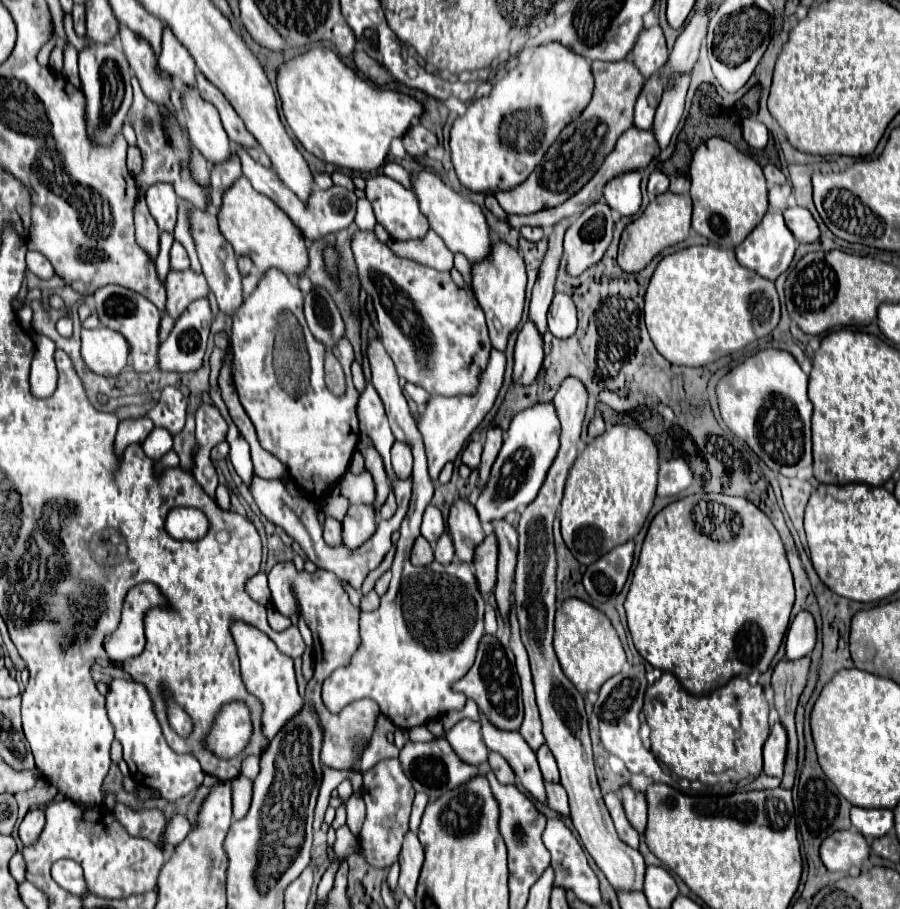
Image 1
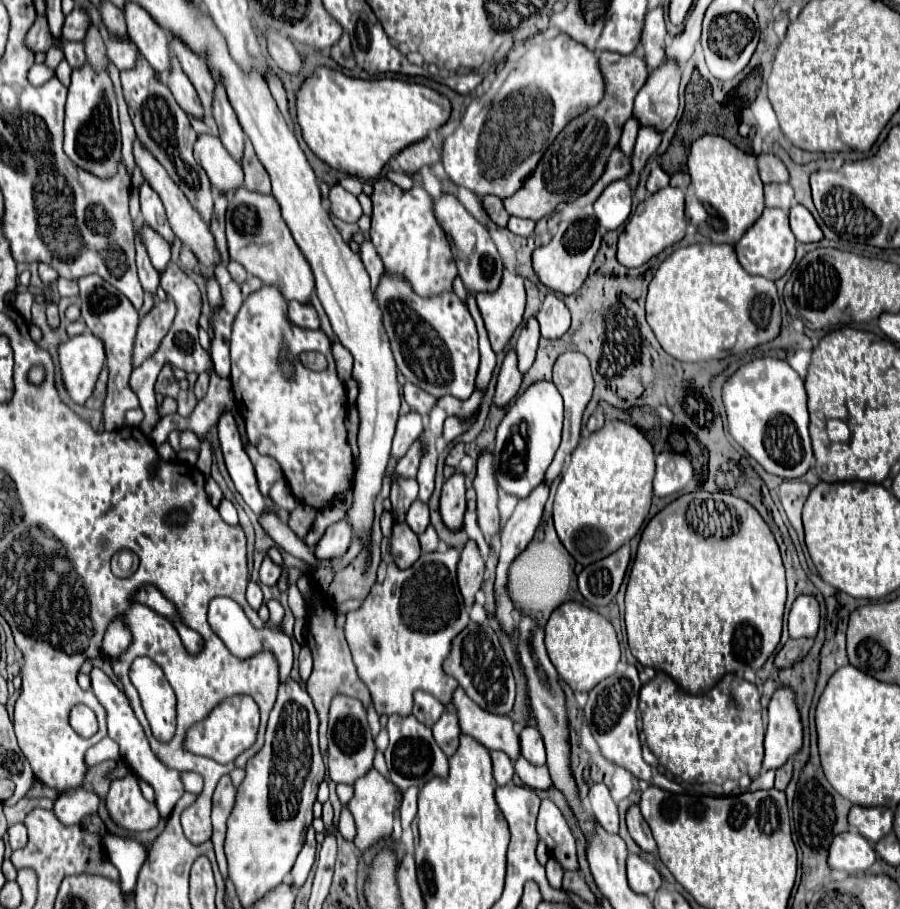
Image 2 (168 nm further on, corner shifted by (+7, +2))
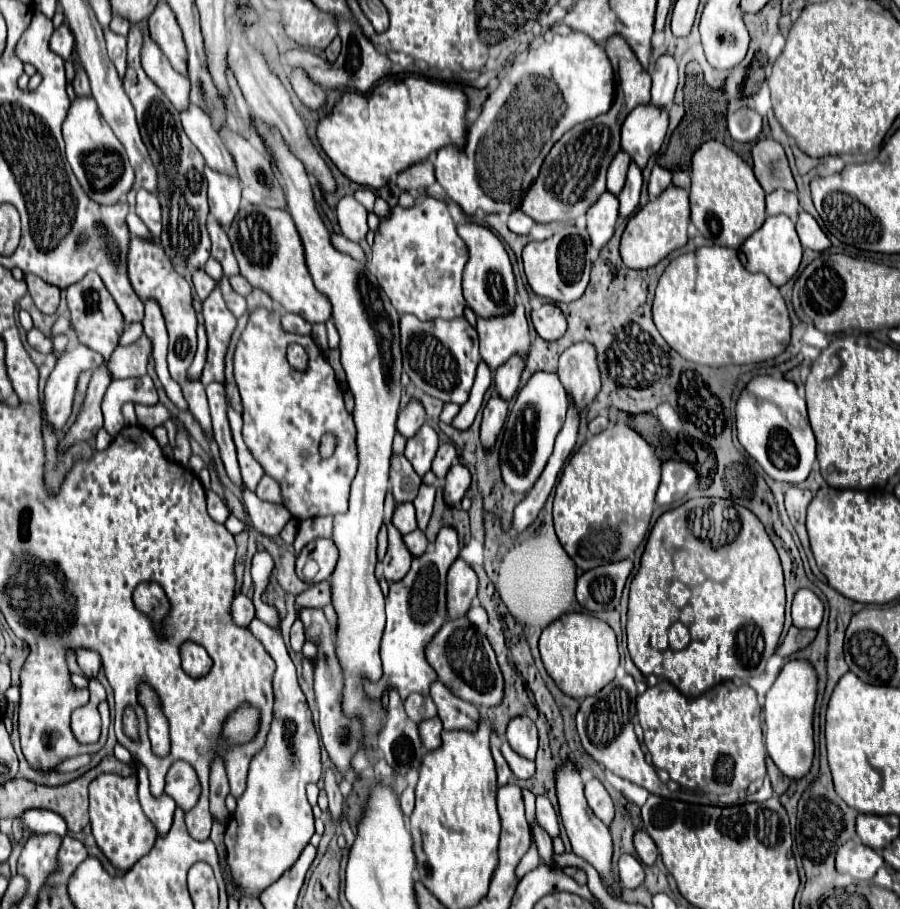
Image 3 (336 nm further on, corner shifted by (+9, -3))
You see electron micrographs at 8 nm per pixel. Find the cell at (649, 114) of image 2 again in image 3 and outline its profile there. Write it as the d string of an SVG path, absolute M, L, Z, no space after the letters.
M637 105L621 127L621 149L643 169L647 159L663 145L669 127L669 111L657 105Z

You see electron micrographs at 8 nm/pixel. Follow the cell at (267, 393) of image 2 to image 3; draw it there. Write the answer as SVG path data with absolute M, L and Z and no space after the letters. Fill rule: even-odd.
M257 307L251 311L247 327L237 343L233 365L235 365L235 381L243 401L243 439L251 449L253 457L263 465L265 473L271 475L281 485L283 501L285 507L291 511L291 515L303 521L311 517L345 513L349 499L349 485L355 477L355 467L357 467L355 425L353 417L345 411L343 391L335 381L335 373L331 365L325 361L313 337L287 333L281 327L281 313L277 309L267 311L265 307ZM291 343L303 345L309 355L309 369L305 373L295 371L285 359L287 345ZM323 433L333 433L339 439L335 453L329 459L321 459L319 455L319 439Z

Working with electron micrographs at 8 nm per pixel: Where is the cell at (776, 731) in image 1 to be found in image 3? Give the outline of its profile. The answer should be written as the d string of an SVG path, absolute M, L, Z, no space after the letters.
M789 661L765 697L765 747L767 755L789 779L799 779L813 761L813 707L817 697L817 675L807 661Z

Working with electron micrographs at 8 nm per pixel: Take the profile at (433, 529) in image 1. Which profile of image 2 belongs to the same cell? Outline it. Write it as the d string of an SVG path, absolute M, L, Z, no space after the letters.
M415 500L409 508L409 512L407 512L405 522L411 526L411 530L415 534L425 532L425 528L429 526L429 508L427 508L427 504L423 504L421 500Z

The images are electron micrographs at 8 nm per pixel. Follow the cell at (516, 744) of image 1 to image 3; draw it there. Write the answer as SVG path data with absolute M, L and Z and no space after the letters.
M435 681L435 685L431 685L431 699L439 709L445 731L477 731L481 711L475 705L453 695L441 681Z

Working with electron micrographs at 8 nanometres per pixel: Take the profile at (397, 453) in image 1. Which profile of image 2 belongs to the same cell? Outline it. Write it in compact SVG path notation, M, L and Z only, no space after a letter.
M407 412L407 414L399 416L391 456L401 458L409 450L409 446L421 436L421 432L423 432L423 422L417 412Z

